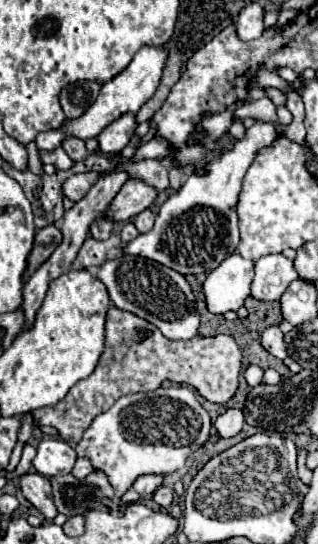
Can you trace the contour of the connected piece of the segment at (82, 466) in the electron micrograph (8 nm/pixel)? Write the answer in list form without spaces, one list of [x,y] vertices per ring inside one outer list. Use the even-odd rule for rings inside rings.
[[[78,457],[78,459],[76,459],[76,465],[74,465],[74,469],[72,469],[72,475],[84,477],[84,475],[88,475],[92,469],[94,469],[94,467],[92,467],[92,463],[90,463],[86,457]]]

